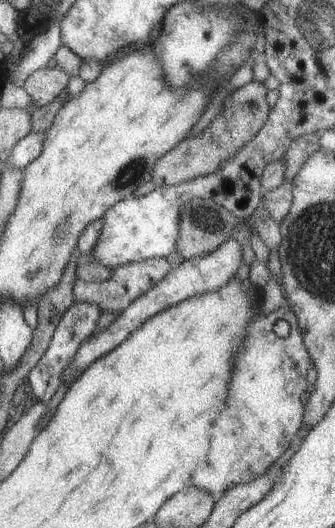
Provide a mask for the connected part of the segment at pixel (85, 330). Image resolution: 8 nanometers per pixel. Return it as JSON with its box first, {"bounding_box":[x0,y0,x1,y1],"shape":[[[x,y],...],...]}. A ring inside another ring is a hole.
{"bounding_box":[27,302,101,402],"shape":[[[74,302],[74,304],[63,314],[63,318],[59,322],[53,338],[51,338],[49,348],[43,358],[37,362],[37,366],[29,372],[27,378],[33,391],[30,395],[32,399],[48,402],[58,391],[59,385],[62,383],[61,376],[65,372],[65,368],[73,362],[79,346],[93,335],[97,322],[100,319],[101,312],[97,304],[87,304],[87,302]]]}

